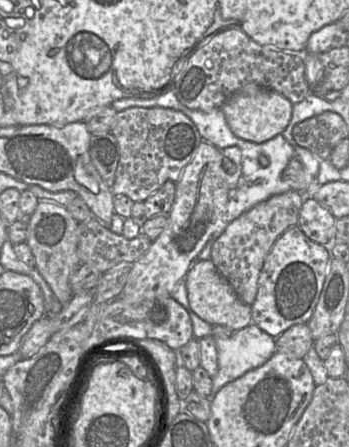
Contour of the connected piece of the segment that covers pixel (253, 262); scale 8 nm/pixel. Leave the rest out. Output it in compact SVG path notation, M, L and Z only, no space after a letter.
M296 190L274 195L230 222L213 243L210 260L241 301L248 306L252 306L255 301L259 275L273 244L288 228L298 225L304 198L304 194Z

